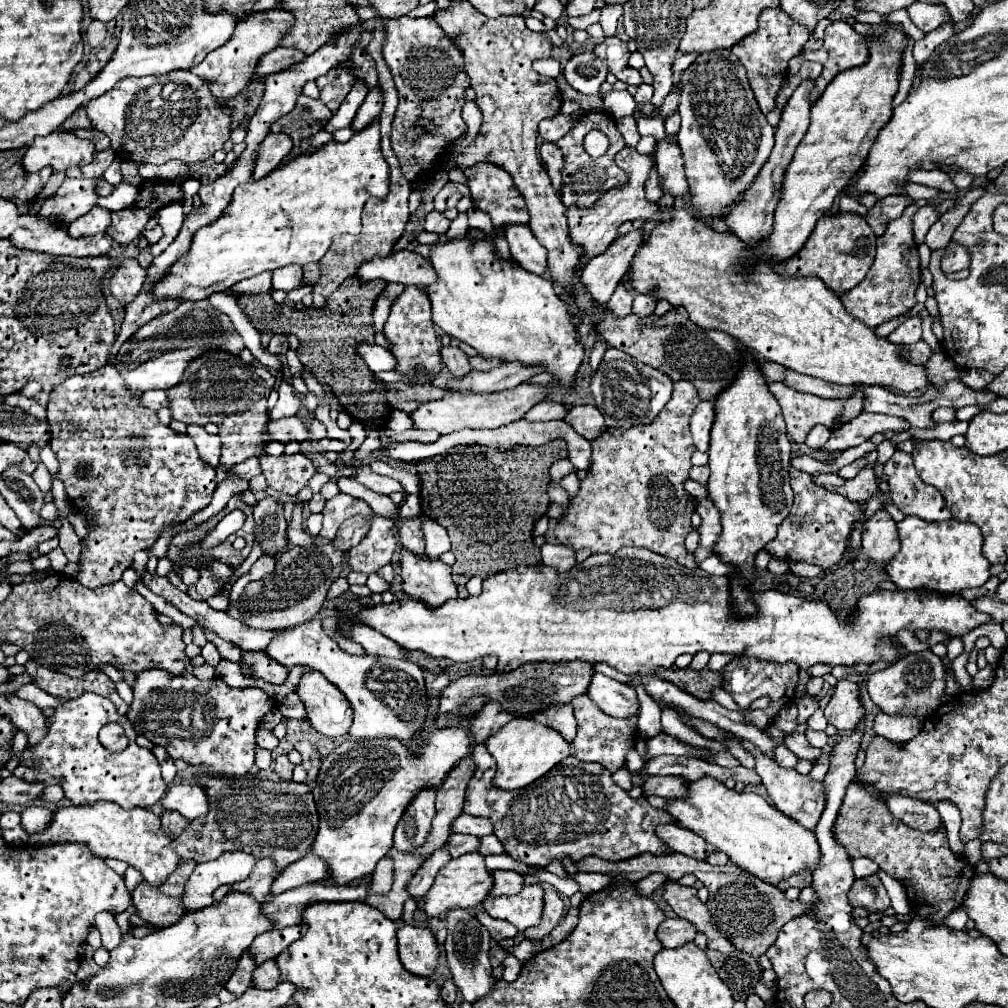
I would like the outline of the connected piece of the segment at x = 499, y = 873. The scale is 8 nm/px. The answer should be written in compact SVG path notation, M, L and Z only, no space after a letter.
M494 870L492 872L494 884L490 890L490 896L508 896L516 894L520 886L524 886L524 880L518 872L506 872L506 870Z

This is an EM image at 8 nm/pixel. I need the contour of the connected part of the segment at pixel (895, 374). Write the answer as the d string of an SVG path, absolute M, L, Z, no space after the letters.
M672 208L672 220L668 224L654 226L654 230L646 236L646 242L636 252L630 270L630 286L638 292L648 292L656 286L656 298L666 298L672 306L684 306L696 326L722 330L740 340L746 348L758 352L762 358L792 368L800 374L836 384L878 384L906 394L930 384L924 364L914 364L910 358L904 358L904 346L892 344L888 338L880 338L876 330L848 316L838 294L820 278L784 278L764 262L744 274L736 262L746 254L748 246L734 234L714 232L702 220L692 218L686 210Z

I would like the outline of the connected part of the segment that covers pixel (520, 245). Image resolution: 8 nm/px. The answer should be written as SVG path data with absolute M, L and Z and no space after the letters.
M522 224L506 226L506 240L510 244L512 258L528 272L544 276L546 274L546 250L534 238L532 230Z

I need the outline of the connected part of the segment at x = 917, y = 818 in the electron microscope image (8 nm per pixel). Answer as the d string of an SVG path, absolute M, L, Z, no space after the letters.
M888 794L886 806L890 808L894 818L898 818L904 824L908 824L916 830L922 830L922 832L936 830L942 822L940 814L936 812L936 808L932 804L920 802L916 798L908 798L902 794Z

